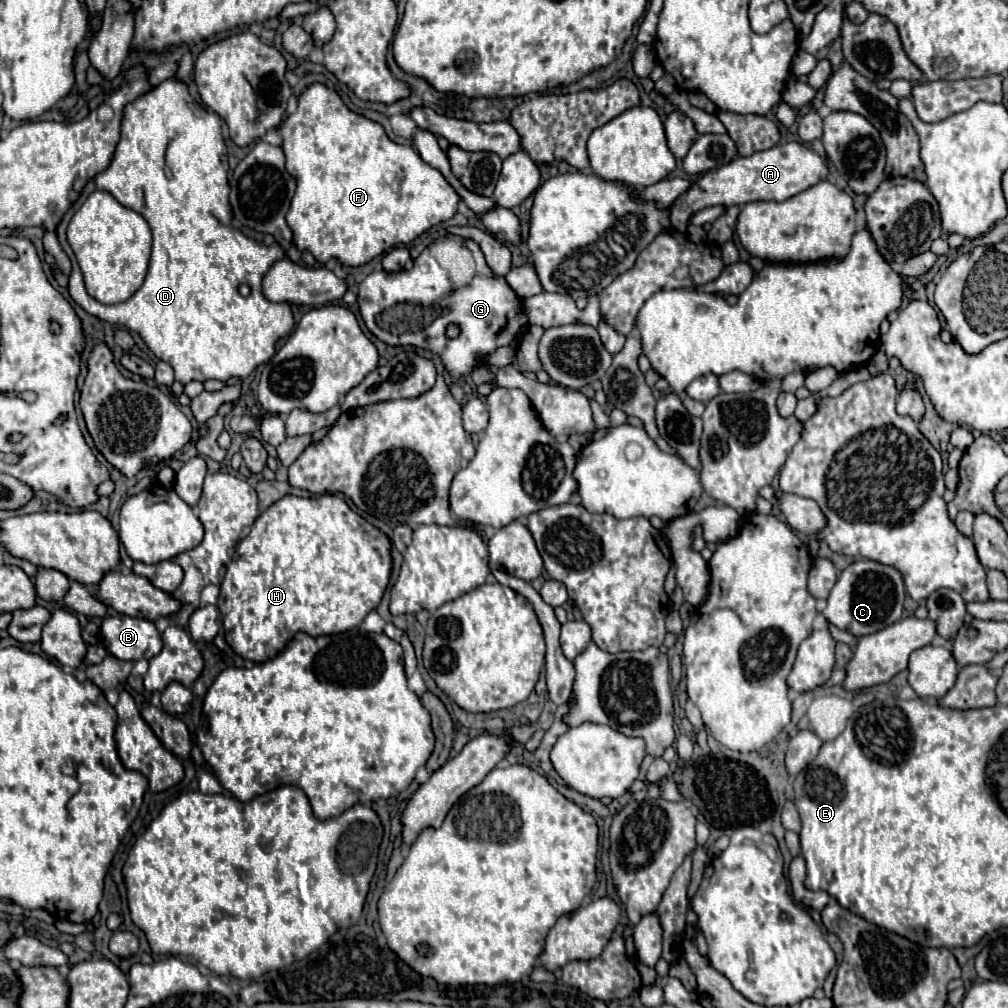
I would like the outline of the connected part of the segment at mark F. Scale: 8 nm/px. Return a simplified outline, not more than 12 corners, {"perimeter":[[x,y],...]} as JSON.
{"perimeter":[[306,87],[276,131],[294,245],[360,267],[460,197],[414,147]]}

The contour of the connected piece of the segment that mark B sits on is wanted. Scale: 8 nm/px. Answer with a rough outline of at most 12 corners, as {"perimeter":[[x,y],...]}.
{"perimeter":[[110,615],[104,647],[122,661],[152,659],[162,637],[152,621]]}

